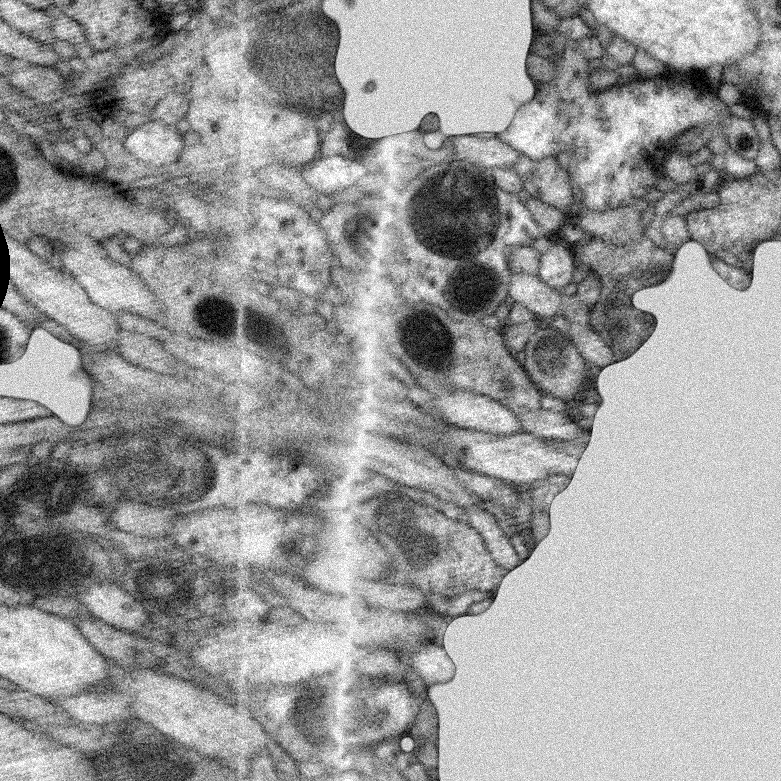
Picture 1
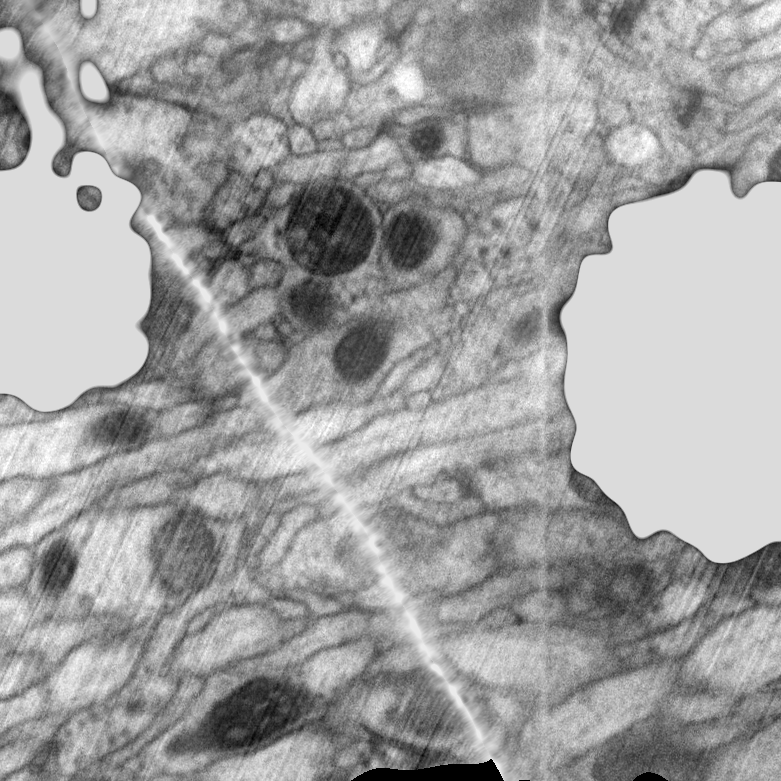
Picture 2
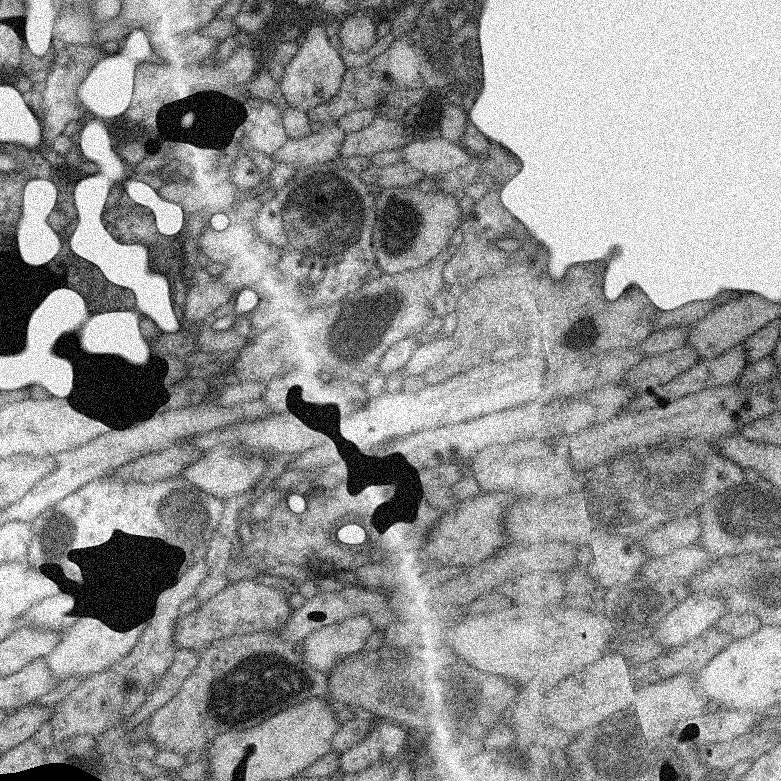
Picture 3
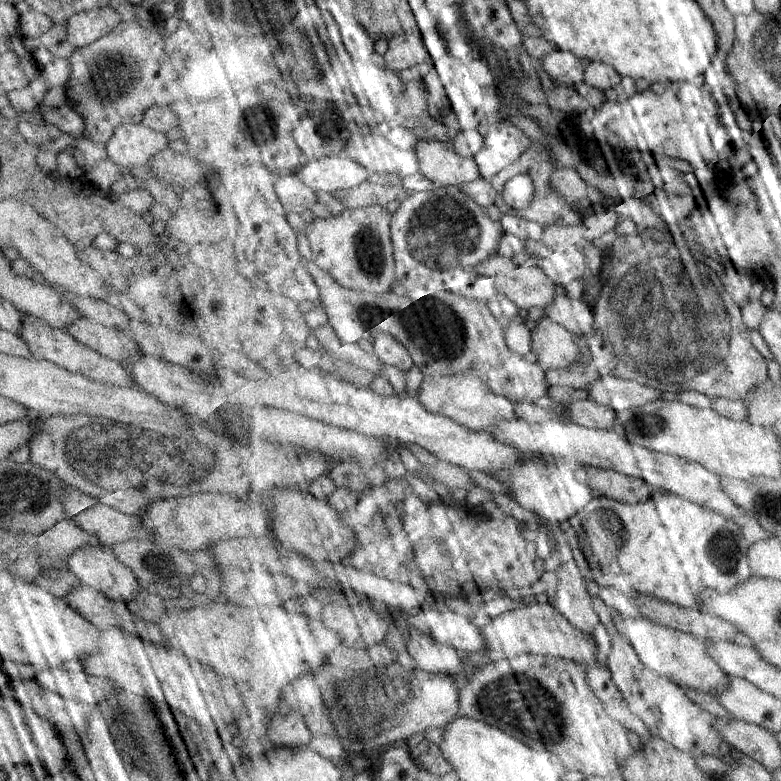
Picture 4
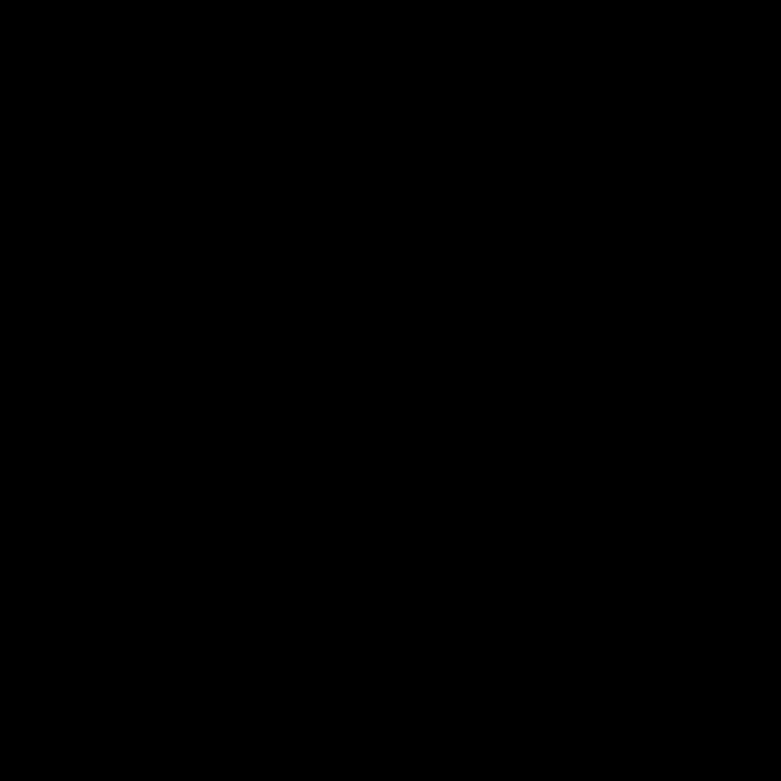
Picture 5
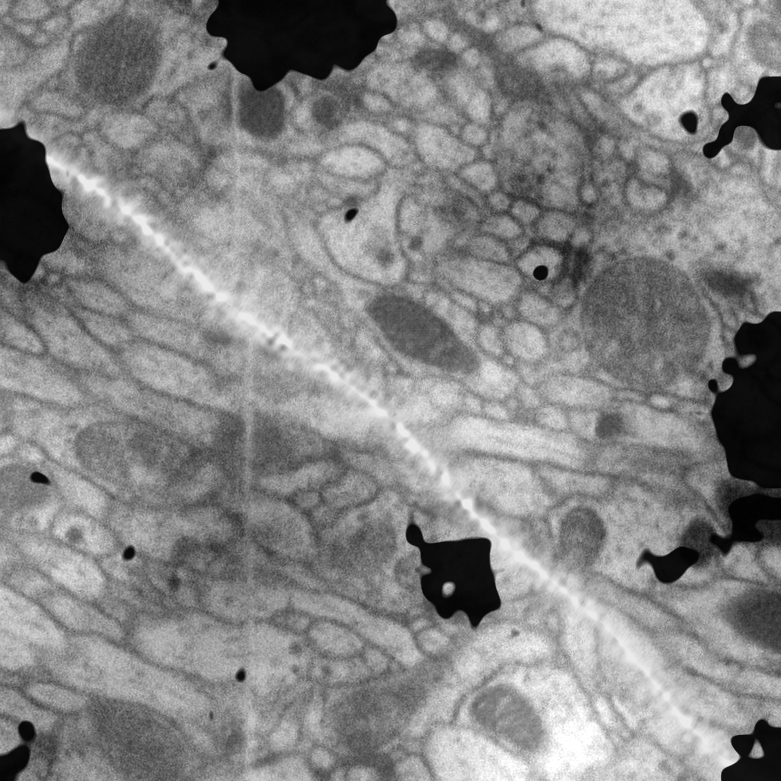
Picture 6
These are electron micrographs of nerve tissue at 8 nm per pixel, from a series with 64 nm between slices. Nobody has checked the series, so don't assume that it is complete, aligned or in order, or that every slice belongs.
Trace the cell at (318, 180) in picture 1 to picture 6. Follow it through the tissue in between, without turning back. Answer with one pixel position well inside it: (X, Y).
(357, 162)

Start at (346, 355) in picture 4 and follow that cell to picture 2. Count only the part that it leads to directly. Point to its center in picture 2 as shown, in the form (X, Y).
(425, 375)

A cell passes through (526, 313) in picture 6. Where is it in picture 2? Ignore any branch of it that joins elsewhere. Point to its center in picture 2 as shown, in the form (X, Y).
(202, 325)

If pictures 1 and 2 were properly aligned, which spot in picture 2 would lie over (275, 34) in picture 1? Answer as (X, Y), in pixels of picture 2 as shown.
(510, 34)

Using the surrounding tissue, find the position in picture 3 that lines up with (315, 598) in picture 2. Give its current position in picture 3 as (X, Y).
(310, 575)

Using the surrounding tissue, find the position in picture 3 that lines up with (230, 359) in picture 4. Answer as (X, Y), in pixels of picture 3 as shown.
(535, 342)

